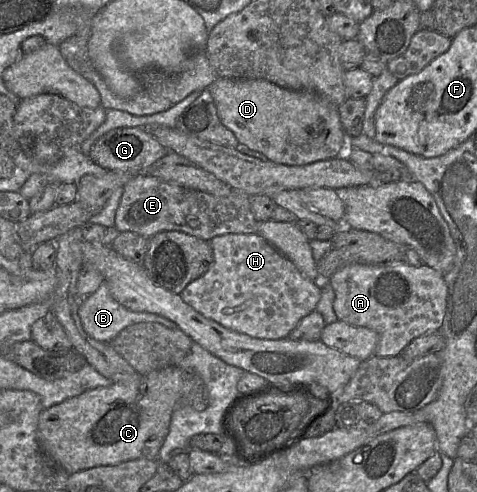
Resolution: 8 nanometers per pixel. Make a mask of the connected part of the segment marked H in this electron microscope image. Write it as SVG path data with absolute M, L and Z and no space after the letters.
M226 234L216 236L209 242L214 254L211 267L179 294L185 303L204 317L254 338L279 340L286 338L303 317L316 310L321 288L302 275L286 256L259 234Z

